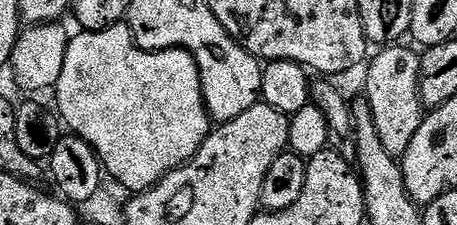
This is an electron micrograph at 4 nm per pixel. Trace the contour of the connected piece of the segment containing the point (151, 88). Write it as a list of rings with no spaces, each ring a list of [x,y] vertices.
[[[126,24],[108,26],[105,30],[80,32],[77,38],[75,35],[68,43],[66,64],[62,64],[62,76],[58,76],[58,84],[54,87],[55,94],[57,106],[55,106],[55,109],[58,111],[63,125],[67,129],[69,126],[72,129],[69,131],[75,137],[86,140],[86,144],[92,146],[92,149],[100,157],[100,165],[106,171],[107,177],[109,174],[114,181],[121,182],[126,189],[132,190],[128,192],[148,190],[151,186],[163,180],[170,171],[178,169],[179,166],[186,165],[198,152],[200,145],[208,139],[210,133],[210,119],[208,109],[204,106],[202,80],[198,72],[198,64],[194,60],[192,53],[188,50],[143,50],[141,46],[136,45],[132,41],[132,33]]]

